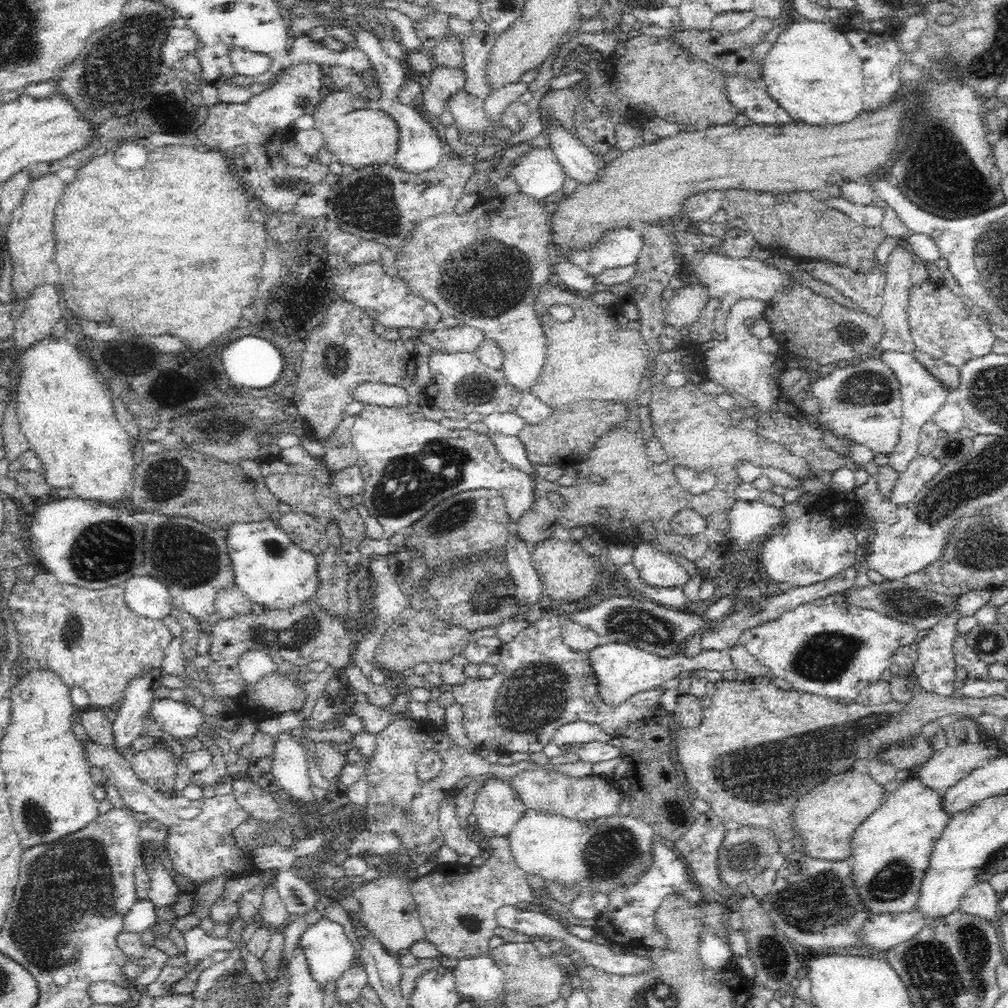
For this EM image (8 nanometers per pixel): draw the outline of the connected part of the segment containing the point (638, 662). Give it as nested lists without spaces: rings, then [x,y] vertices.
[[[604,642],[589,650],[588,658],[590,666],[594,670],[595,680],[597,680],[598,693],[606,703],[616,704],[624,703],[631,696],[657,686],[664,686],[667,680],[688,675],[694,670],[717,670],[724,672],[734,670],[733,660],[729,649],[724,650],[701,650],[696,656],[684,656],[681,650],[670,656],[658,656],[648,652],[638,646],[626,643]]]

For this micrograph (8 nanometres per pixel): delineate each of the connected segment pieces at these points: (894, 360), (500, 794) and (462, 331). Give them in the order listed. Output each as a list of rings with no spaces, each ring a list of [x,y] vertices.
[[[884,352],[878,355],[878,357],[882,358],[894,371],[894,374],[898,377],[898,381],[900,381],[901,399],[903,402],[901,432],[894,451],[888,456],[887,464],[892,470],[898,472],[900,476],[908,468],[910,462],[919,454],[922,426],[935,413],[938,413],[939,408],[946,402],[946,398],[950,398],[951,390],[942,379],[930,373],[912,354]]]
[[[492,777],[486,780],[476,798],[472,820],[484,837],[502,837],[508,834],[526,809],[515,798],[507,781]]]
[[[458,324],[452,328],[445,327],[443,330],[422,329],[417,338],[428,344],[433,351],[452,354],[455,352],[475,352],[485,336],[480,329]]]

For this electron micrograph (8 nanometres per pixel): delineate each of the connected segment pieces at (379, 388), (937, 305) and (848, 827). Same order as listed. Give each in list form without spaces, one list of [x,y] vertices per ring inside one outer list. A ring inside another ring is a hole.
[[[365,382],[352,389],[351,397],[365,405],[380,405],[387,407],[405,408],[408,402],[408,393],[403,388],[380,383]]]
[[[928,277],[921,283],[913,284],[906,315],[916,350],[958,369],[972,358],[992,353],[994,342],[998,339],[990,324],[980,318],[980,312],[964,303],[962,297],[954,294],[942,280]]]
[[[852,768],[842,774],[832,774],[828,780],[820,782],[804,796],[794,802],[794,826],[802,836],[802,852],[812,858],[828,862],[838,862],[851,856],[851,840],[854,831],[864,819],[885,801],[886,790],[868,773],[860,773]]]

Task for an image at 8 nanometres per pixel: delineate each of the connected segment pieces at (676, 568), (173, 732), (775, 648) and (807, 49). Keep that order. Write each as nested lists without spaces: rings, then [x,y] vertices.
[[[642,541],[635,545],[632,564],[639,571],[640,577],[652,586],[678,588],[678,586],[686,586],[688,580],[692,580],[692,574],[686,568],[682,568],[681,564],[672,559],[672,555],[661,552],[650,541]]]
[[[153,698],[150,709],[155,724],[174,739],[184,742],[188,738],[198,737],[205,732],[206,724],[202,713],[192,704],[172,700],[172,698]]]
[[[834,593],[783,612],[776,618],[748,627],[738,642],[775,676],[791,684],[796,690],[817,694],[840,703],[853,703],[869,684],[891,665],[892,655],[900,646],[914,643],[918,630],[896,617],[877,610],[850,605],[842,593]]]
[[[801,18],[782,30],[763,58],[762,66],[762,85],[797,122],[844,124],[862,112],[863,62],[841,27]]]

